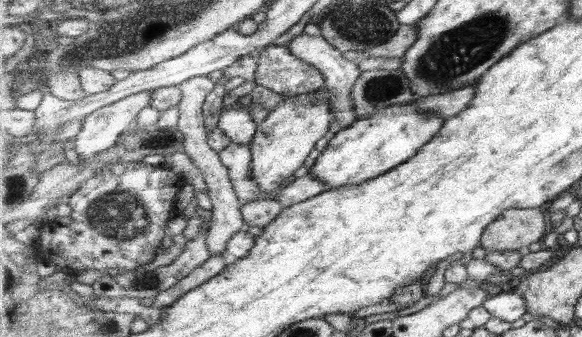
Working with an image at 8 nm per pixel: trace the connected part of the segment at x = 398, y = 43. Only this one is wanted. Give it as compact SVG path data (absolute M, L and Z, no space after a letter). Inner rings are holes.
M404 25L397 30L397 33L389 41L366 50L353 50L345 52L347 59L359 62L366 58L403 58L406 51L417 39L417 28L415 25Z

